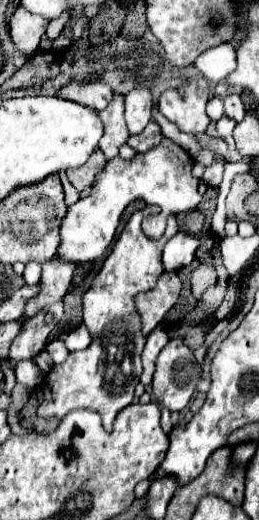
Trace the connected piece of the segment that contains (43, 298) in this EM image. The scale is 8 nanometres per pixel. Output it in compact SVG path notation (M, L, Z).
M52 257L48 263L42 265L40 291L26 303L24 319L34 317L44 305L64 299L64 295L70 291L70 283L72 283L76 265L78 263L56 263L56 257Z

